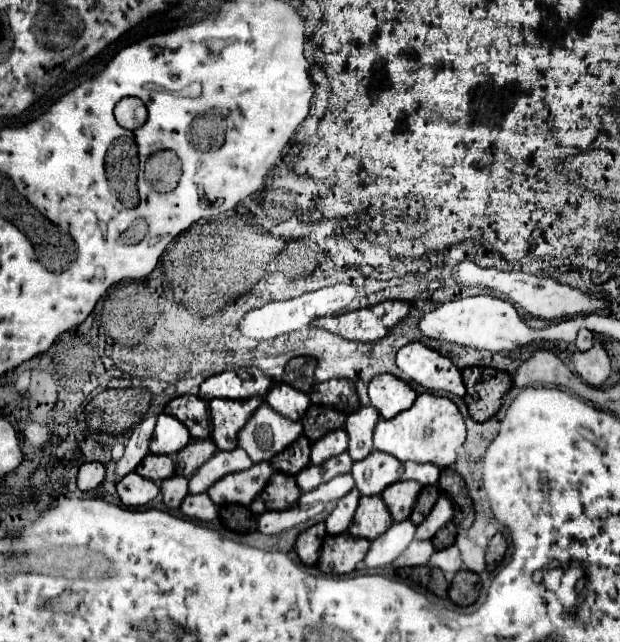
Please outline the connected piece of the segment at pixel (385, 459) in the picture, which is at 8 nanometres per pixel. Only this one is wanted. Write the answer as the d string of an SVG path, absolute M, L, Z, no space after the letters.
M374 450L368 458L354 462L352 476L362 496L376 496L398 480L416 480L422 486L434 485L438 482L440 468L434 464L400 462L386 452Z

